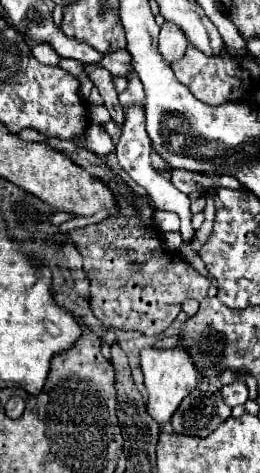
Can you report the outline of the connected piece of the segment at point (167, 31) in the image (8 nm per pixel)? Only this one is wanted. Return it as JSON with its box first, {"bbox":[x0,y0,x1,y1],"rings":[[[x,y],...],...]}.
{"bbox":[160,22,188,62],"rings":[[[164,22],[160,28],[160,54],[166,62],[174,62],[184,56],[184,50],[188,46],[188,40],[184,38],[184,32],[172,24]]]}

